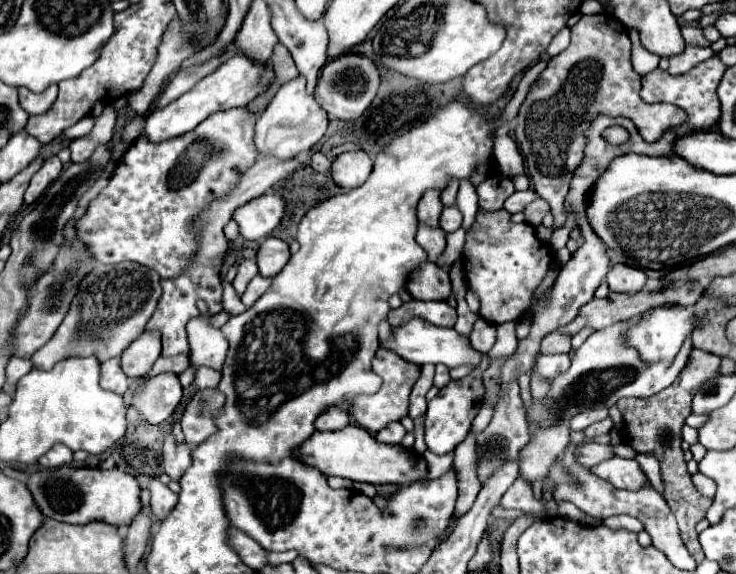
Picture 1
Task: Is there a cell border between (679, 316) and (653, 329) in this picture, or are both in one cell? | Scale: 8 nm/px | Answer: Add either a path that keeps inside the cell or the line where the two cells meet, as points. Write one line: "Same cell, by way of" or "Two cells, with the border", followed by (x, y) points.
Same cell, by way of (666, 323)

